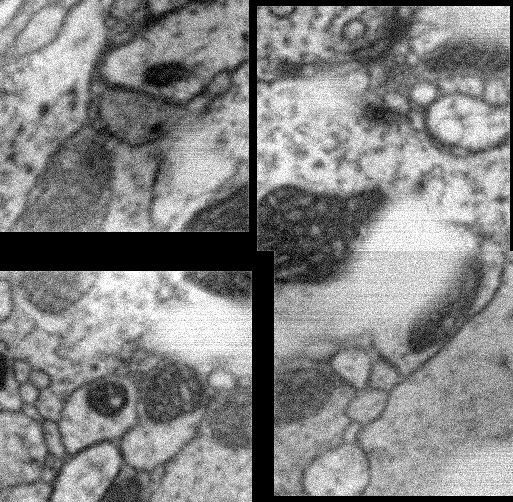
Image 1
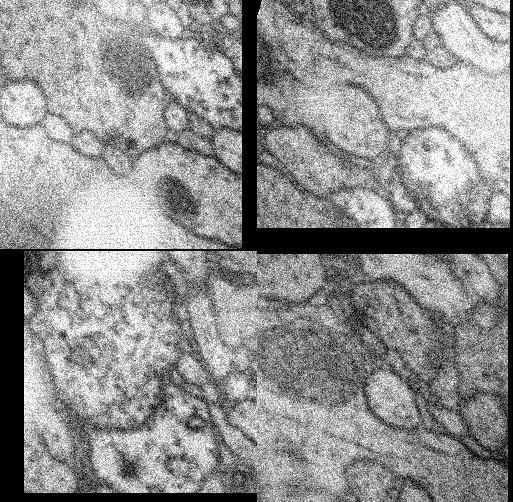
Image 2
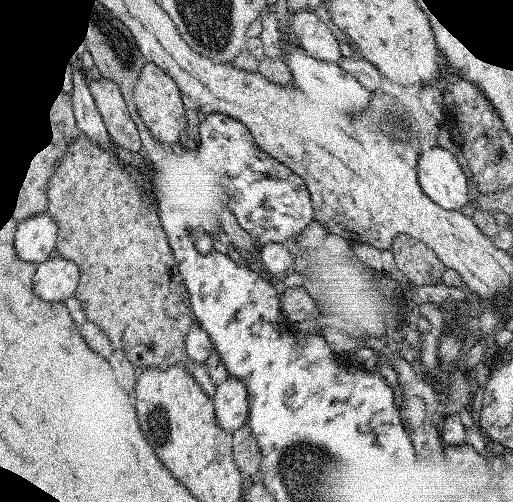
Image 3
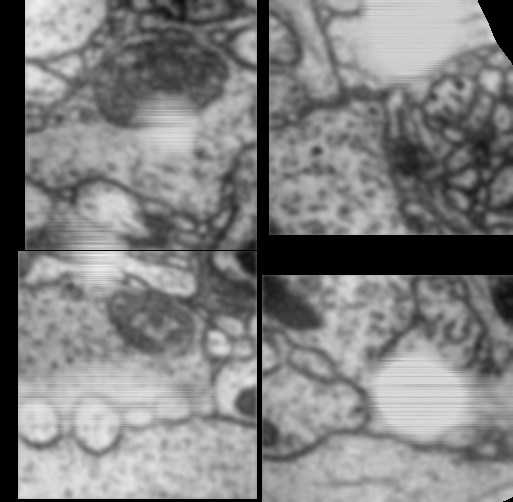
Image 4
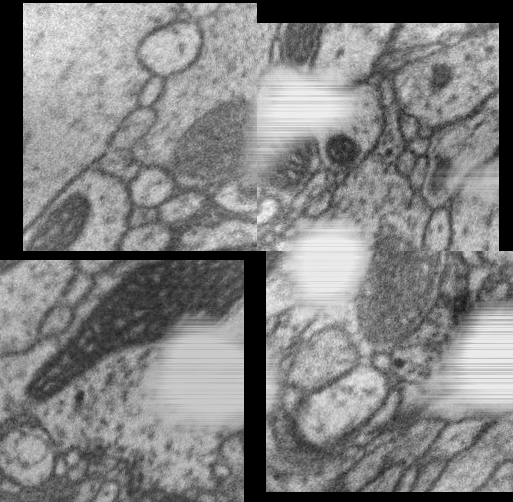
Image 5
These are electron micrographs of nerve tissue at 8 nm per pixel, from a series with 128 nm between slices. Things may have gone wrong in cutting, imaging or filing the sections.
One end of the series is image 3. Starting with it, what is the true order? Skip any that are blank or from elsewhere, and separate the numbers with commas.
3, 2, 4, 5, 1

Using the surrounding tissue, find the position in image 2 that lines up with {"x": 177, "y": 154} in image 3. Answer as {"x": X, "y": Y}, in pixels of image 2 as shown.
{"x": 374, "y": 170}

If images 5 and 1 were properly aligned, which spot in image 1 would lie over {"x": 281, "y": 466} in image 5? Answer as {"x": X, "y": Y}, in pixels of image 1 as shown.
{"x": 209, "y": 33}

